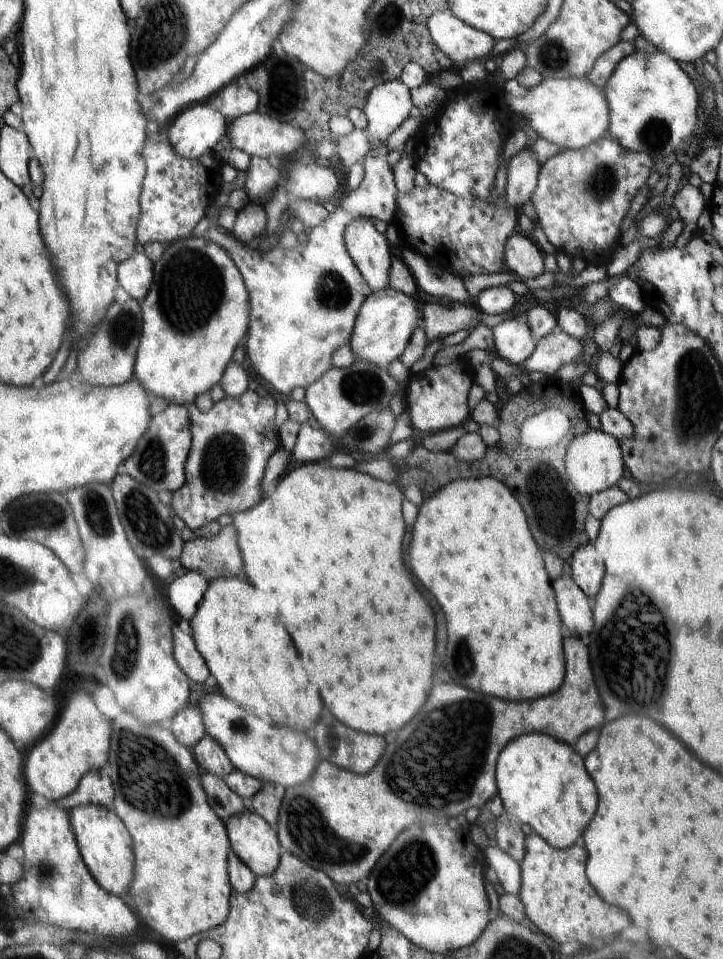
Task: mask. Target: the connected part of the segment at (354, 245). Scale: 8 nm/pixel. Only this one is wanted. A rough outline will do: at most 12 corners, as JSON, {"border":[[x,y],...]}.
{"border":[[368,216],[353,218],[343,239],[374,292],[388,287],[390,246]]}

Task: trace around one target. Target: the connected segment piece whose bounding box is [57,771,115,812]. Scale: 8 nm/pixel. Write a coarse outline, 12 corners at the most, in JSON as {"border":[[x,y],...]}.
{"border":[[87,772],[76,791],[57,803],[65,809],[97,804],[113,810],[108,774]]}

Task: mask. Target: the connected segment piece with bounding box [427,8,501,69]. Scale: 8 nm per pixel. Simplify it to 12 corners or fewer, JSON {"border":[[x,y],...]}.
{"border":[[448,8],[432,14],[433,43],[457,69],[501,49]]}

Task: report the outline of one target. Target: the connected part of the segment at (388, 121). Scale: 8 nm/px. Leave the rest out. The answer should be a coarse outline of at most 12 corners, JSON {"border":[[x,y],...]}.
{"border":[[399,78],[370,91],[365,131],[376,151],[410,116],[410,89]]}

